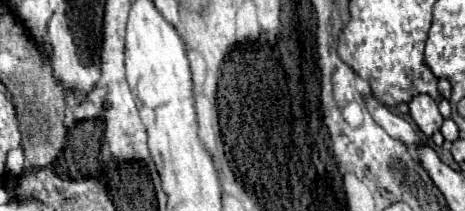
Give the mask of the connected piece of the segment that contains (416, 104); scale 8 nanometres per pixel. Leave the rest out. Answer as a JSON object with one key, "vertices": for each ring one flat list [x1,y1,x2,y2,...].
{"vertices":[[418,95,408,103,408,107,410,107,410,117,414,119,414,123,420,127,420,131,426,137,432,137,436,131,440,131,444,119,432,97]]}

